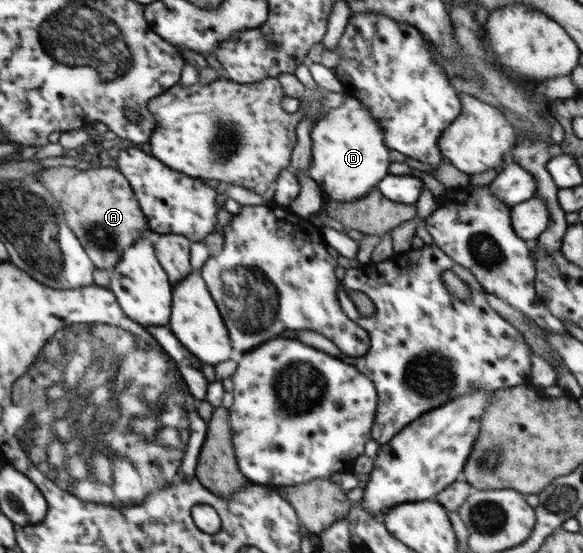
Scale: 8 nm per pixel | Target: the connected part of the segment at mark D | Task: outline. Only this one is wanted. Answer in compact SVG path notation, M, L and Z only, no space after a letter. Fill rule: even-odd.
M343 94L343 103L341 103L340 107L335 107L335 109L331 109L329 113L327 113L327 117L319 120L312 128L310 132L310 136L312 139L312 154L311 154L311 165L309 167L309 177L317 183L317 185L320 187L321 191L323 191L324 194L327 194L327 198L324 201L330 202L331 200L334 201L334 203L339 202L350 202L353 200L358 200L359 198L362 198L363 196L367 195L373 187L377 186L379 182L381 182L385 177L387 177L388 173L387 170L389 169L389 164L391 161L389 160L389 148L385 145L384 140L384 131L383 128L379 125L379 122L371 117L371 113L367 111L361 105L361 101L359 99L350 98L349 95Z

